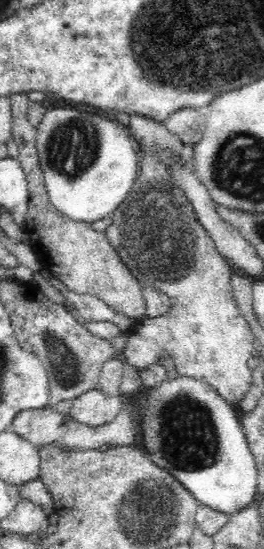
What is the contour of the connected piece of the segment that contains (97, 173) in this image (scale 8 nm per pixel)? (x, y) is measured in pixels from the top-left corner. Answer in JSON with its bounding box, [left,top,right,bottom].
[37,108,139,222]

